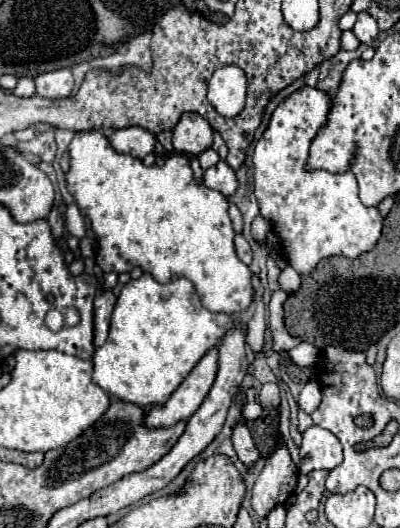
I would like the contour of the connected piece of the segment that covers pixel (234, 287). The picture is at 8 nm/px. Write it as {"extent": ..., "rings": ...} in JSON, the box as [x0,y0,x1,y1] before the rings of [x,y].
{"extent":[65,131,253,313],"rings":[[[79,131],[75,133],[69,145],[69,171],[65,173],[67,189],[79,205],[81,213],[91,219],[91,227],[97,235],[97,265],[103,273],[115,271],[131,271],[141,267],[143,273],[153,275],[159,283],[169,283],[171,279],[185,277],[189,279],[197,295],[213,313],[243,313],[253,299],[251,271],[245,263],[239,261],[233,245],[233,225],[227,215],[227,199],[215,191],[205,187],[201,181],[193,177],[187,155],[173,153],[161,167],[145,165],[141,159],[131,155],[119,155],[107,135],[101,131]]]}

